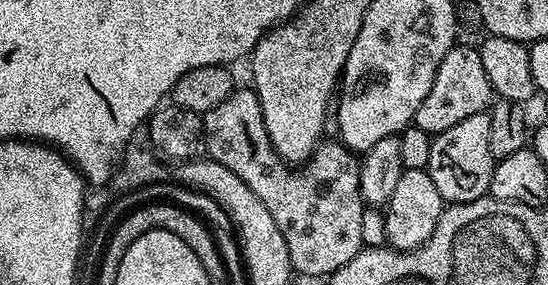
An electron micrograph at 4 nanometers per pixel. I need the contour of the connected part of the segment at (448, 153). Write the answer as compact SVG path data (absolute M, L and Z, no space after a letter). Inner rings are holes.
M487 113L475 114L435 135L430 148L428 175L434 180L445 203L473 202L488 194L492 179L493 160L490 156L490 120Z

